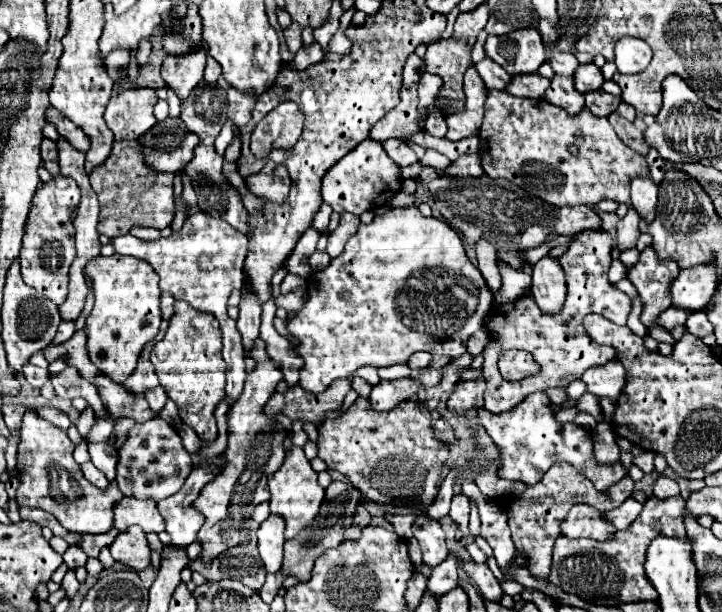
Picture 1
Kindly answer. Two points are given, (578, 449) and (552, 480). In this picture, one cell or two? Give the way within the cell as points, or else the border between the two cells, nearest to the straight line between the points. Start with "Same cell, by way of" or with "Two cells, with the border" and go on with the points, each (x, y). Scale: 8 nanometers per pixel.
Two cells, with the border (528, 488), (536, 485), (557, 461), (571, 463), (571, 465), (575, 466), (575, 469), (578, 469), (589, 480)

